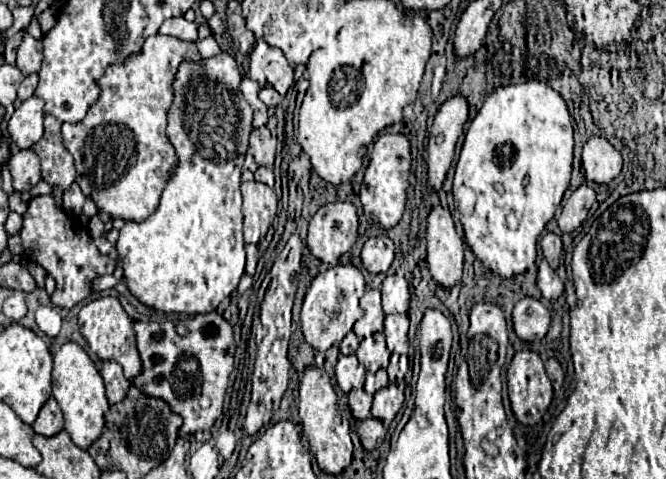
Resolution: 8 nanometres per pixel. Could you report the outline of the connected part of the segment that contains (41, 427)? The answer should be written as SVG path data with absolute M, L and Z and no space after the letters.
M51 398L39 412L35 424L33 424L33 430L41 436L55 436L63 430L63 424L65 424L65 418L63 418L63 412L59 410L59 404Z

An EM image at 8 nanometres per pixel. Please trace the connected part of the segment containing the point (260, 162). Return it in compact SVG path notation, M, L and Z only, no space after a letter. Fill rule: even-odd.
M267 126L255 128L255 130L251 132L251 138L249 138L249 154L255 158L257 166L273 168L275 148L277 148L277 142L275 142L275 138L271 136L271 132L269 132Z

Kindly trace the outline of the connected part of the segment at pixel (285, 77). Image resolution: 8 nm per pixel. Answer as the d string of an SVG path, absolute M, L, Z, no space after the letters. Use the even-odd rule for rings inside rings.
M257 38L251 54L249 54L249 76L263 88L273 86L281 96L291 88L293 84L293 68L289 66L285 54L281 50L275 50L263 42L263 38Z

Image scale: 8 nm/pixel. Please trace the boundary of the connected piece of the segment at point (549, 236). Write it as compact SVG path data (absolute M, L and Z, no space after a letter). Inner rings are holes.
M547 232L543 238L541 238L541 250L543 250L543 256L545 260L549 262L549 266L553 270L557 270L559 266L559 260L561 260L561 238L553 232Z

